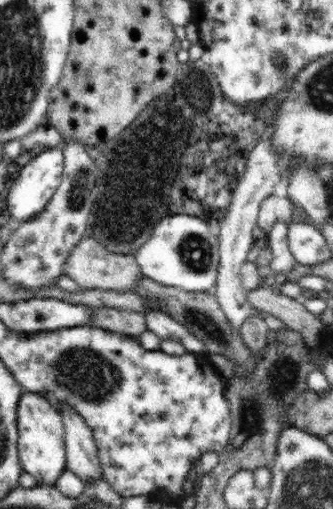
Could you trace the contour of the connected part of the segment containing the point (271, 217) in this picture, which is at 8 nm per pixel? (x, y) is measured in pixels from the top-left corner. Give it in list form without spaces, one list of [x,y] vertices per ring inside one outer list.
[[[271,194],[269,197],[266,197],[260,205],[260,210],[258,211],[258,220],[257,220],[257,228],[258,228],[258,235],[262,236],[265,239],[265,247],[266,248],[270,248],[269,246],[269,231],[272,227],[272,225],[278,221],[284,221],[286,223],[289,222],[309,222],[311,224],[313,224],[313,226],[316,227],[316,225],[314,225],[314,223],[312,223],[312,221],[310,221],[310,219],[308,219],[308,215],[304,212],[303,209],[296,209],[296,202],[291,201],[288,197],[277,197],[273,194]]]

